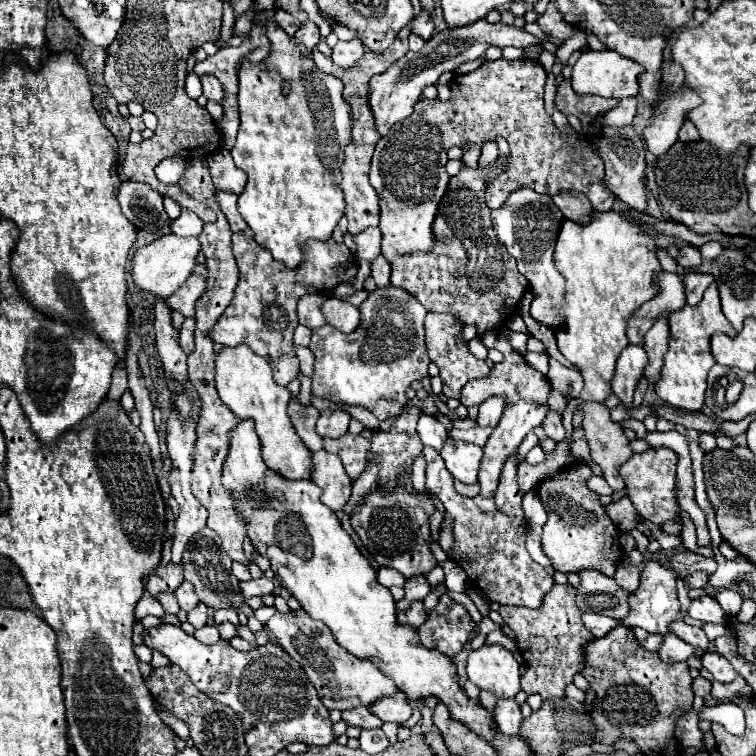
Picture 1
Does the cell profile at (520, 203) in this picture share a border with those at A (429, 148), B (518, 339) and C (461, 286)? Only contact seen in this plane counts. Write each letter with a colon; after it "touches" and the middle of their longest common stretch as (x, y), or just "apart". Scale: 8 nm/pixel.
A: touches (524, 188)
B: apart
C: touches (508, 251)

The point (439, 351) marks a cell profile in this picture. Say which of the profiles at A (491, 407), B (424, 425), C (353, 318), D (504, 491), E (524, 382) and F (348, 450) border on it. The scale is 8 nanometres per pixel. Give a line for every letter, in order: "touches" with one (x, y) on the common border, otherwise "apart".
A: apart
B: apart
C: apart
D: apart
E: touches (473, 379)
F: apart

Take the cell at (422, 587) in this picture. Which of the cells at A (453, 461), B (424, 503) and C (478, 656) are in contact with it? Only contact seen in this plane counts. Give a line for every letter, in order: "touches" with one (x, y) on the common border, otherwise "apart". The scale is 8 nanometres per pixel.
A: apart
B: touches (416, 576)
C: apart

